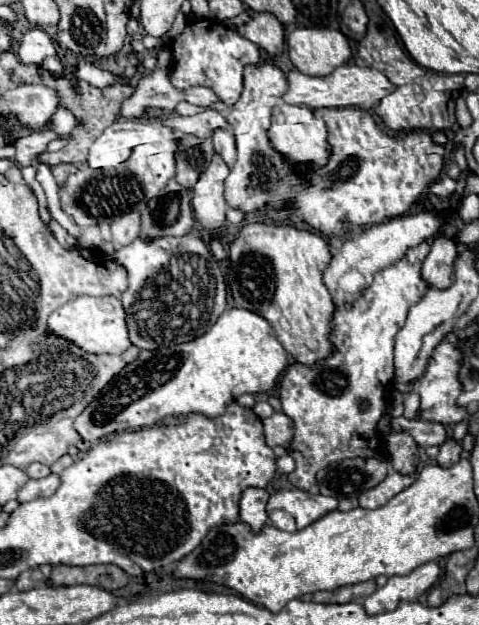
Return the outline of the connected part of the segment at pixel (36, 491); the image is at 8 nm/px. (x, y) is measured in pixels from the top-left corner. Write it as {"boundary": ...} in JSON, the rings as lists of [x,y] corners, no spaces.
{"boundary":[[[55,473],[43,477],[43,479],[29,479],[21,487],[17,501],[25,503],[25,501],[39,499],[39,497],[51,497],[55,493],[55,489],[59,489],[59,475],[55,475]]]}

